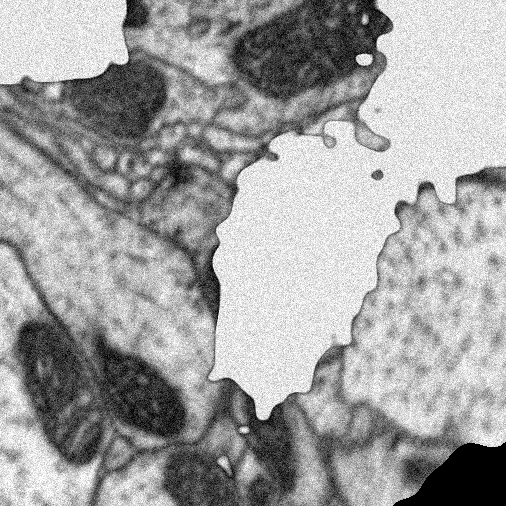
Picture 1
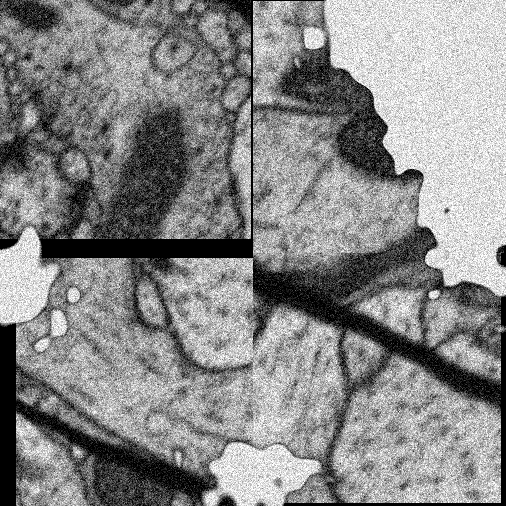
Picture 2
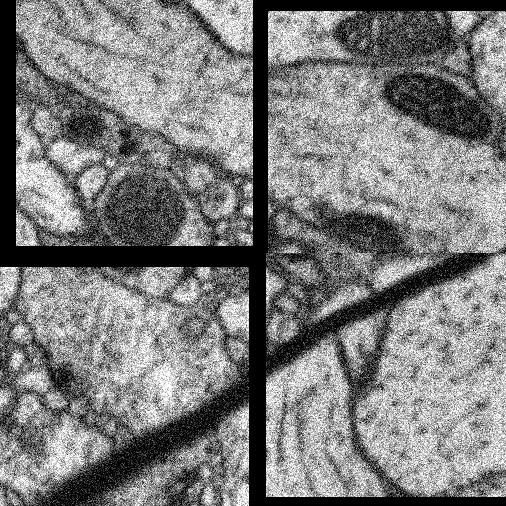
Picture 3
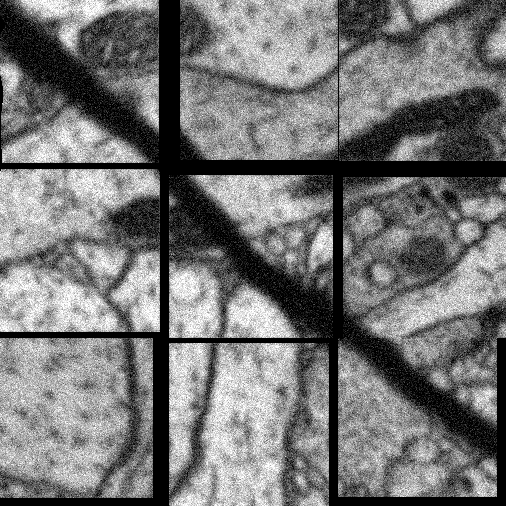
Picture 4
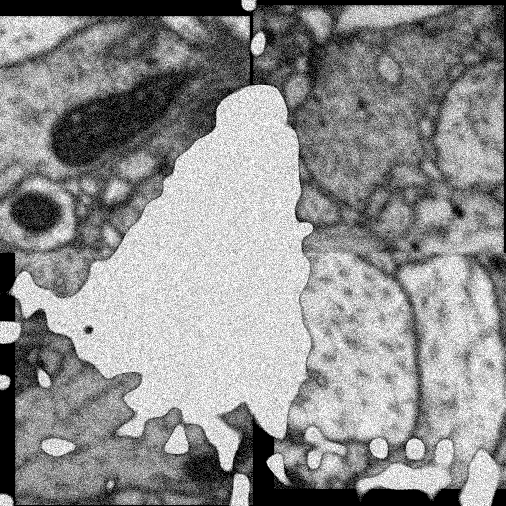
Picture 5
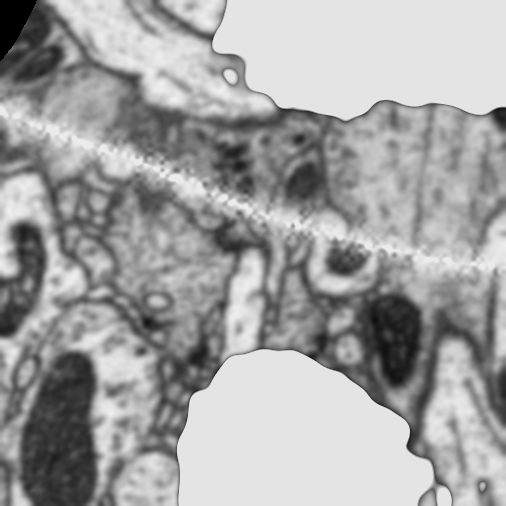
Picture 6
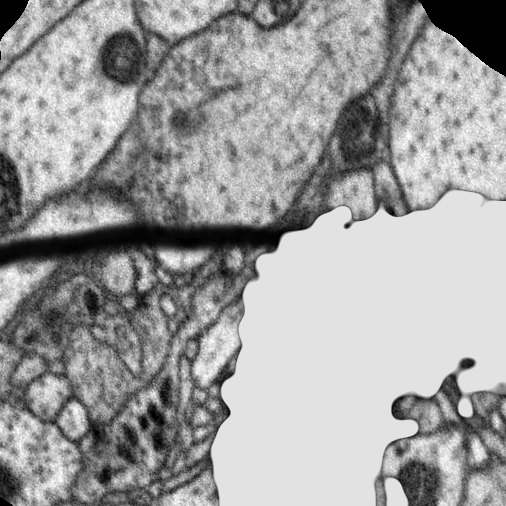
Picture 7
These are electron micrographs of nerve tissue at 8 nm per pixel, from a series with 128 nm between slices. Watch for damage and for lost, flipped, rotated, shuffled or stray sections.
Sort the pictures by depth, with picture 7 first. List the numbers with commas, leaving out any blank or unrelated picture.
7, 6, 5, 4, 3, 2, 1

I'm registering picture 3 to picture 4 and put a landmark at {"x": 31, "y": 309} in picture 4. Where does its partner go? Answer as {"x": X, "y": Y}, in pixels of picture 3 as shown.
{"x": 504, "y": 293}

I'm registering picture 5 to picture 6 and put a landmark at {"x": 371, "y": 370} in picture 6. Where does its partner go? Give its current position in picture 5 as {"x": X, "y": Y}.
{"x": 129, "y": 142}

